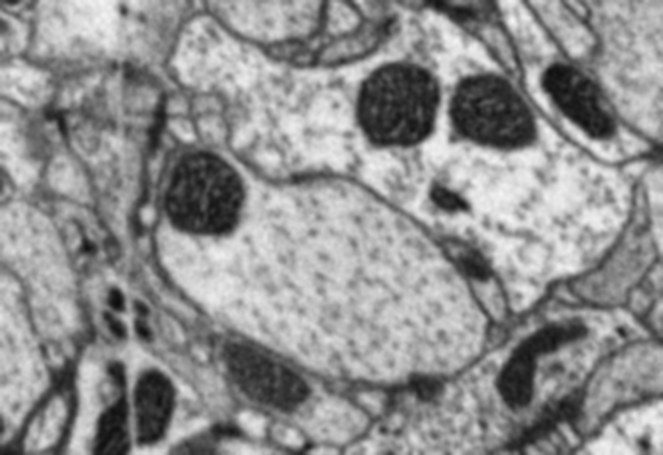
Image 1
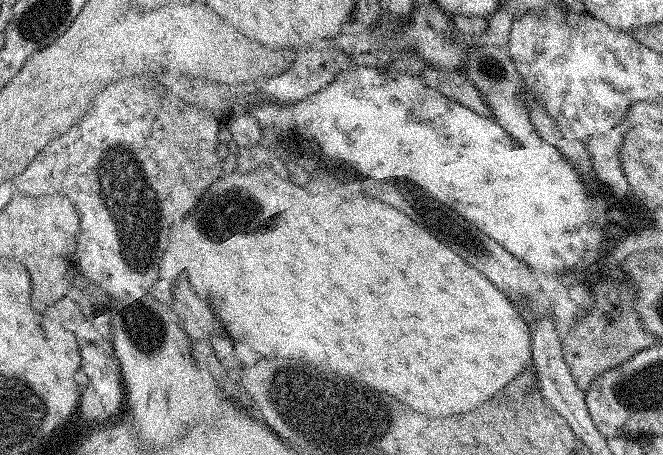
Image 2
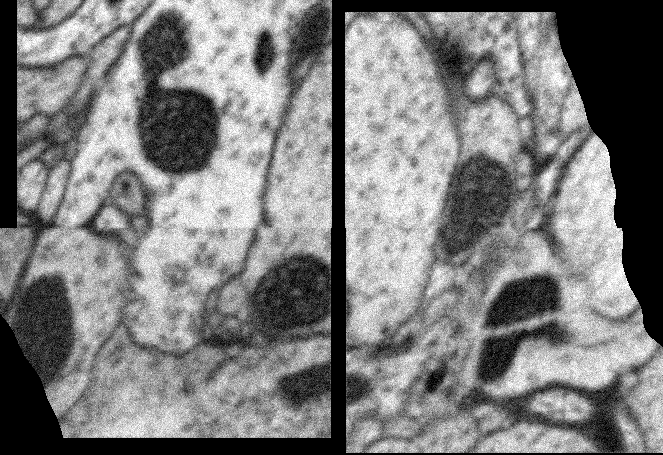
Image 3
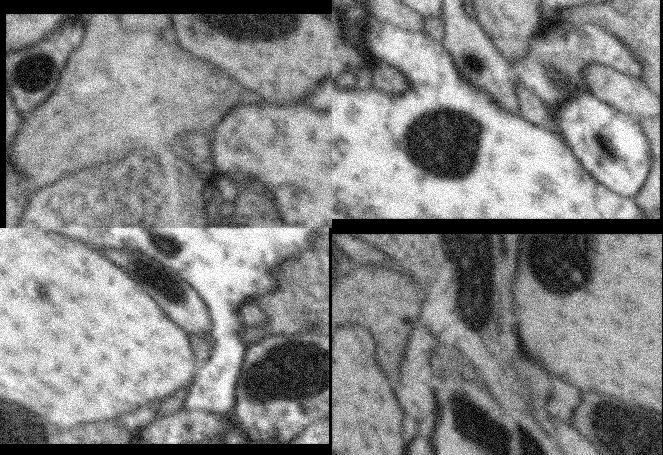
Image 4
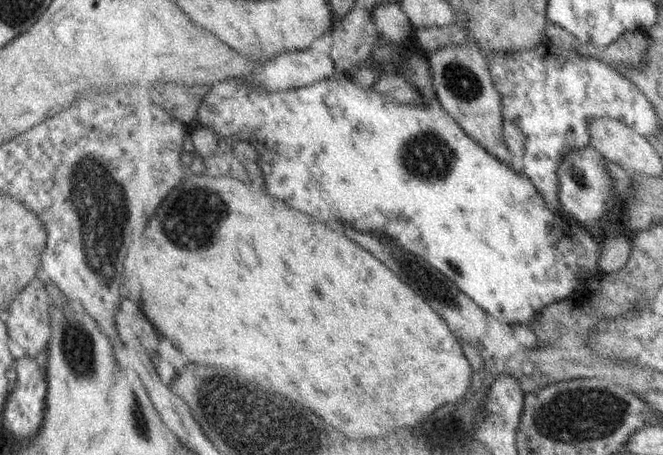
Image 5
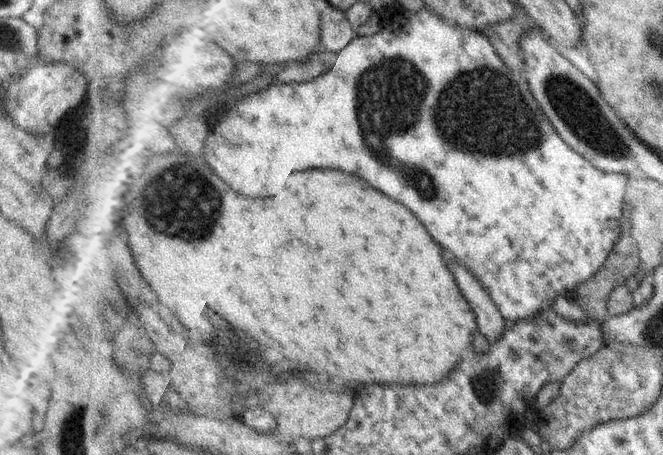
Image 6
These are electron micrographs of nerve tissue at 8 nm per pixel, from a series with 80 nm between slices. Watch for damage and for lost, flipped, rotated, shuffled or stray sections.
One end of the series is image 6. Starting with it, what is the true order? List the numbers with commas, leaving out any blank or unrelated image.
6, 1, 3, 4, 5, 2

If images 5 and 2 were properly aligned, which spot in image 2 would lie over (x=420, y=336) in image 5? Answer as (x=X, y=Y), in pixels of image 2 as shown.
(x=491, y=315)

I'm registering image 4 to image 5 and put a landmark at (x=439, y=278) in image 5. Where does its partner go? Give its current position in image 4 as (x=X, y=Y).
(x=141, y=256)

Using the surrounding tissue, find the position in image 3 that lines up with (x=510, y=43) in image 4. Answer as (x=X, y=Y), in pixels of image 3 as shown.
(x=61, y=79)

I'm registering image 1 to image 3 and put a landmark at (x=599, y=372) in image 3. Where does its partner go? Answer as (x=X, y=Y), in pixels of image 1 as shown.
(x=64, y=454)

